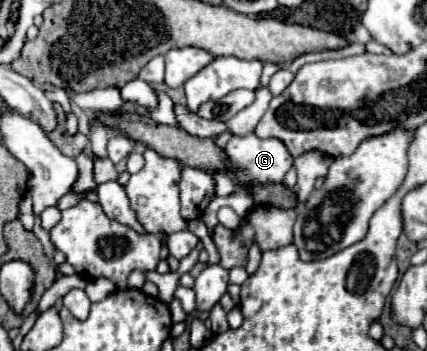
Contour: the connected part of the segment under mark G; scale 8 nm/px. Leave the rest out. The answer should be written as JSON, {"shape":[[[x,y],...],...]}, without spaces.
{"shape":[[[255,133],[247,137],[231,137],[225,145],[227,159],[231,163],[231,169],[227,171],[233,183],[243,189],[245,193],[251,193],[255,185],[267,185],[267,183],[283,183],[285,173],[293,165],[293,157],[285,149],[285,145],[279,139],[259,139]]]}

